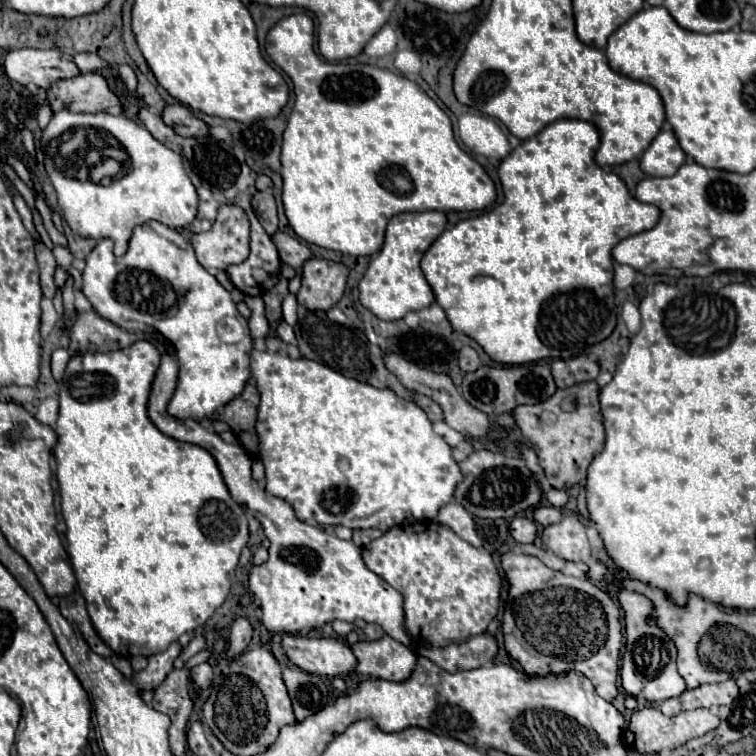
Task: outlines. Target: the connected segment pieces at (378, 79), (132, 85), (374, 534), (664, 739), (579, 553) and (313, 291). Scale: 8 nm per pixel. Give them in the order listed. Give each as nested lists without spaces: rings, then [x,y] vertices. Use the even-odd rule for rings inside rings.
[[[304,13],[284,17],[266,35],[266,53],[292,79],[294,95],[296,95],[294,107],[292,107],[292,113],[290,113],[290,119],[288,119],[288,125],[284,131],[284,143],[282,143],[282,155],[280,155],[282,171],[280,173],[284,179],[284,187],[282,187],[284,213],[290,221],[290,227],[296,231],[298,237],[302,237],[304,241],[314,243],[318,247],[334,249],[334,251],[340,251],[346,255],[374,255],[380,251],[380,247],[384,243],[384,229],[386,229],[388,219],[396,213],[428,211],[428,209],[436,209],[436,211],[444,211],[444,213],[448,213],[448,211],[474,211],[474,209],[488,207],[496,199],[496,187],[494,187],[492,179],[468,153],[464,153],[458,147],[448,115],[426,93],[422,93],[414,81],[408,81],[408,79],[392,73],[388,69],[378,69],[372,65],[350,65],[350,63],[324,61],[314,53],[312,39],[314,39],[314,23]]]
[[[120,65],[118,75],[120,75],[122,83],[124,83],[124,85],[126,85],[130,91],[134,91],[134,89],[136,89],[136,75],[134,75],[132,67],[128,67],[128,65]]]
[[[368,529],[368,530],[353,530],[352,540],[353,542],[362,547],[366,547],[371,541],[380,537],[382,532],[376,529]]]
[[[644,705],[642,709],[632,713],[630,723],[624,729],[624,739],[626,739],[626,745],[634,749],[636,753],[660,753],[664,749],[678,749],[686,741],[706,735],[708,731],[716,729],[718,723],[720,719],[712,715],[710,709],[694,709],[694,711],[684,711],[680,715],[674,715],[674,717],[666,717],[656,707]]]
[[[564,517],[560,523],[544,527],[542,541],[548,551],[554,551],[558,557],[566,561],[592,559],[584,525],[576,517]]]
[[[308,259],[302,267],[302,287],[298,291],[298,303],[310,311],[330,309],[340,301],[346,279],[346,265],[326,259]]]

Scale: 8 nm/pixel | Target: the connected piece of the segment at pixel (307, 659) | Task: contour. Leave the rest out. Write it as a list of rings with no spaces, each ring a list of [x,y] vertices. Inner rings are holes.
[[[354,631],[350,633],[350,639],[316,639],[316,637],[302,637],[282,639],[282,651],[288,657],[288,661],[296,667],[300,667],[306,673],[314,675],[348,675],[354,665],[356,657],[350,651],[350,643],[358,641]]]

